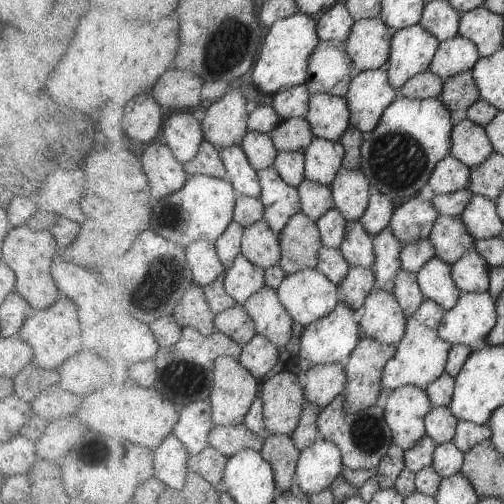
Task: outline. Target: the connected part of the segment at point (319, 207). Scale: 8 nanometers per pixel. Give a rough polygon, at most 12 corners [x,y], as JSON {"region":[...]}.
{"region":[[306,178],[302,212],[315,221],[335,206],[330,185]]}

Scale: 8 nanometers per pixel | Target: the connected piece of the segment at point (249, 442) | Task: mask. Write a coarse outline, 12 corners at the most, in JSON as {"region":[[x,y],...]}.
{"region":[[245,423],[215,425],[210,446],[227,457],[261,452],[265,438]]}

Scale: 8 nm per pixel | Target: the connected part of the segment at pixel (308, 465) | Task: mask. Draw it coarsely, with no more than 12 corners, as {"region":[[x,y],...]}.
{"region":[[320,438],[302,452],[296,489],[329,489],[345,470],[341,448]]}

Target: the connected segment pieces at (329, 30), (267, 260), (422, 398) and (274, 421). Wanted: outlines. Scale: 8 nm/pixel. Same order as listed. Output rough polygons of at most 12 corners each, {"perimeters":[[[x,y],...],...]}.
{"perimeters":[[[344,4],[318,19],[321,41],[346,43],[355,24]],[[267,220],[245,229],[242,254],[265,270],[280,264]],[[426,389],[392,391],[385,420],[394,444],[415,448],[433,410]],[[297,374],[261,384],[268,434],[292,436],[308,401]]]}

